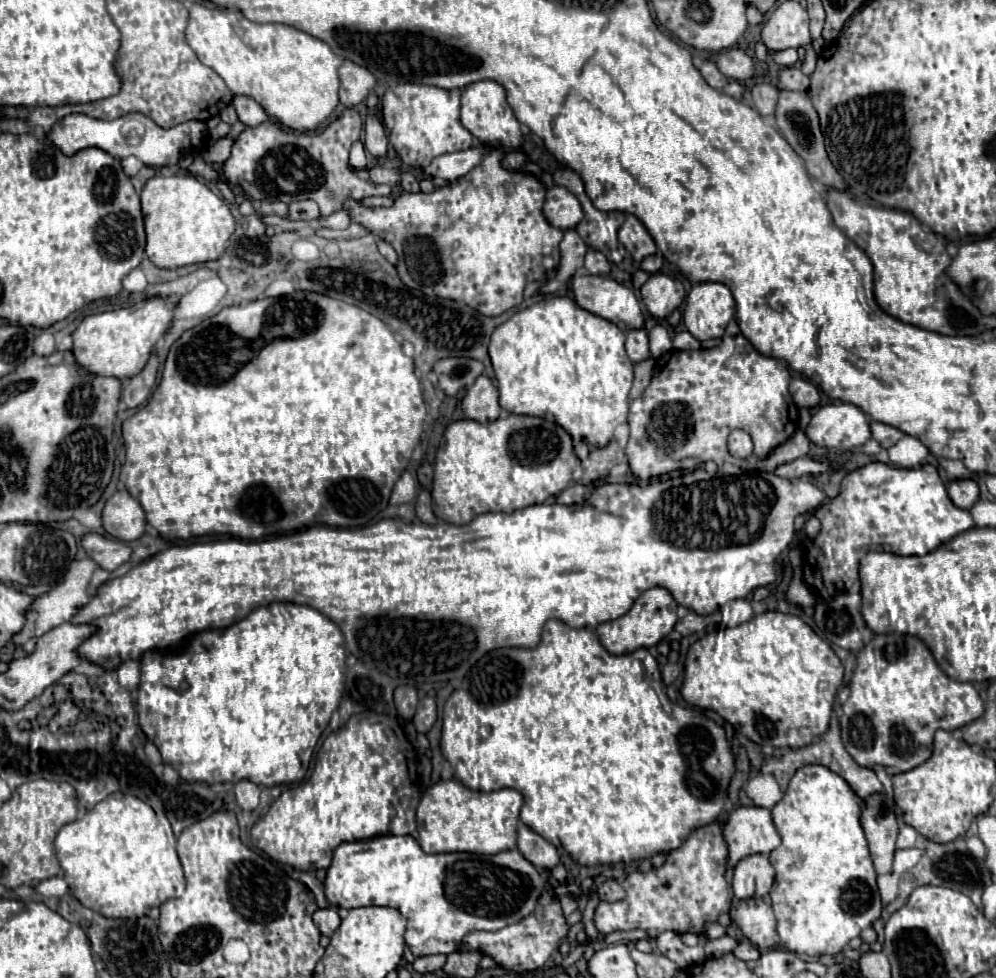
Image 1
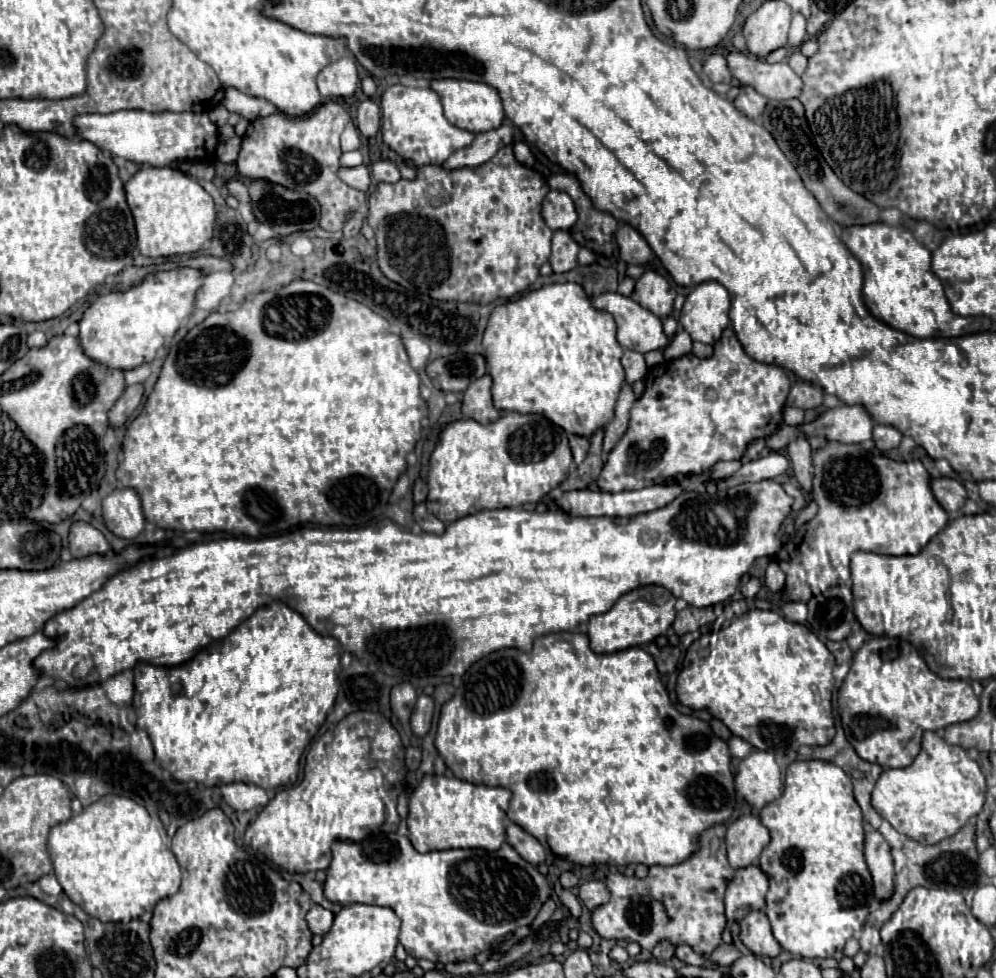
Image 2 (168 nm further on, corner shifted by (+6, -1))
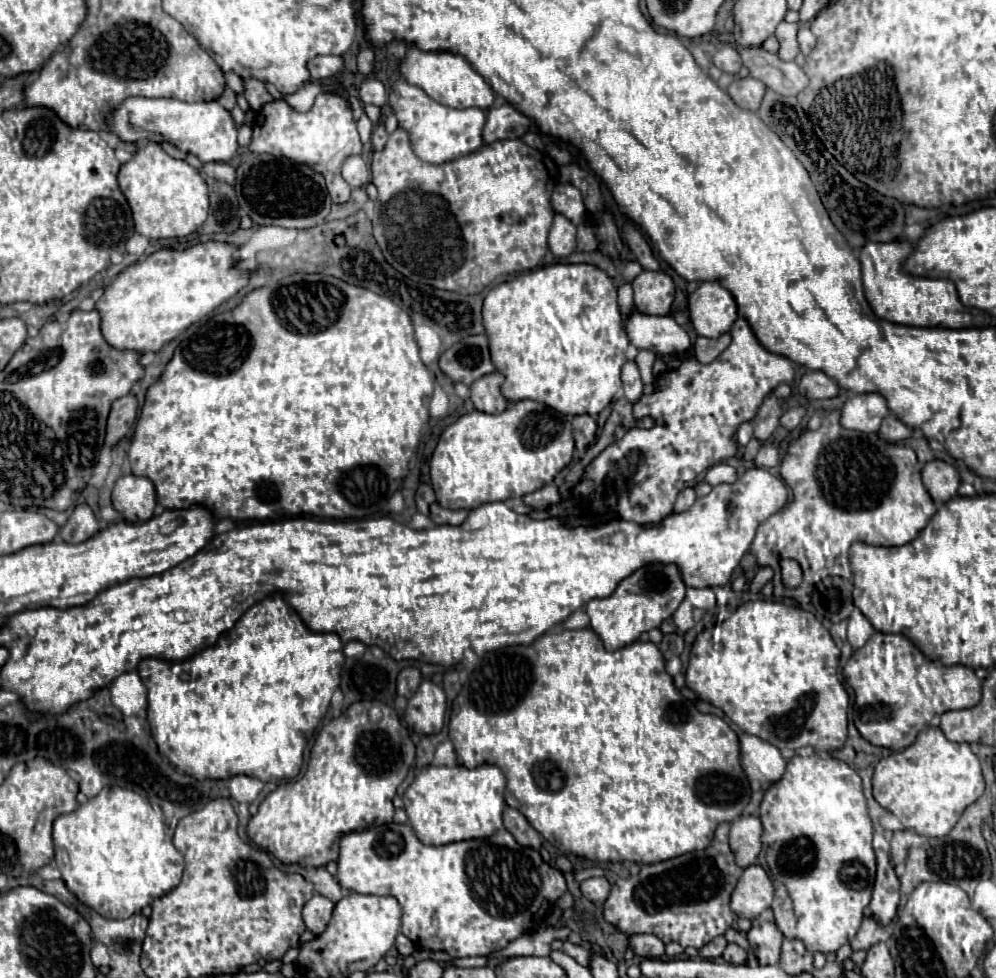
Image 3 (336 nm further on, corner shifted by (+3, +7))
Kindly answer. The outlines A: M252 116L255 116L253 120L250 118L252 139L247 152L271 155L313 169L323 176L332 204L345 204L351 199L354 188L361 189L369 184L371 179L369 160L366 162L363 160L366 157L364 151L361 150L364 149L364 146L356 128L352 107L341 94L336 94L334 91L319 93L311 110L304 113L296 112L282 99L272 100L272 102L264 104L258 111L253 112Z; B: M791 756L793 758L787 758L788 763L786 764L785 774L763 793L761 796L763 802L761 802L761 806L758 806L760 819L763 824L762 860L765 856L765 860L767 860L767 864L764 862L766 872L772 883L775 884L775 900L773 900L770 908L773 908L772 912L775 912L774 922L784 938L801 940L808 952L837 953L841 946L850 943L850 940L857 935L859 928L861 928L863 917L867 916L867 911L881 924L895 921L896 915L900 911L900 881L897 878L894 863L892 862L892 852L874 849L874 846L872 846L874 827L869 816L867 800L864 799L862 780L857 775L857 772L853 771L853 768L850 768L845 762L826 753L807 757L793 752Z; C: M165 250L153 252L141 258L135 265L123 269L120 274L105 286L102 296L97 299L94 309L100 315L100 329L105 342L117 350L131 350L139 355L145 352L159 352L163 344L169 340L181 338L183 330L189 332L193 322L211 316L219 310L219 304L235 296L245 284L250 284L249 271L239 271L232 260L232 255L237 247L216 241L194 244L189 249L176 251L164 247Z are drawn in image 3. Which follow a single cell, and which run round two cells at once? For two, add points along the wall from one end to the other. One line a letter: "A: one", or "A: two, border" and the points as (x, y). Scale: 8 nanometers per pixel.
A: two, border (363, 154), (350, 155), (341, 165), (342, 177), (353, 188)
B: two, border (874, 849), (875, 877), (870, 901), (867, 905), (868, 910)
C: one

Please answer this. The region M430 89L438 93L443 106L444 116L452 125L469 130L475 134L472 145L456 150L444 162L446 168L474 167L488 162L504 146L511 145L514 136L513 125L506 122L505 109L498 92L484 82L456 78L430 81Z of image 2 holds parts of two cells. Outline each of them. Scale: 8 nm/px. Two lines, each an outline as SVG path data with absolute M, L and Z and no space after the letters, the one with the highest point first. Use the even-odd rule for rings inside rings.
M456 78L436 79L430 81L430 89L438 93L445 118L458 128L477 134L494 130L506 122L505 109L498 92L484 82Z
M504 122L494 130L475 134L472 145L456 150L444 162L446 168L474 167L488 162L504 146L511 145L514 136L513 125Z

